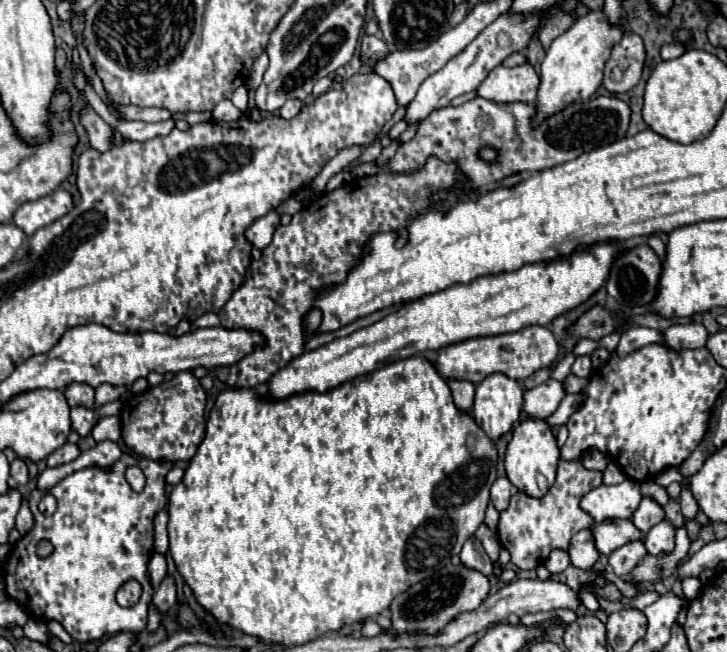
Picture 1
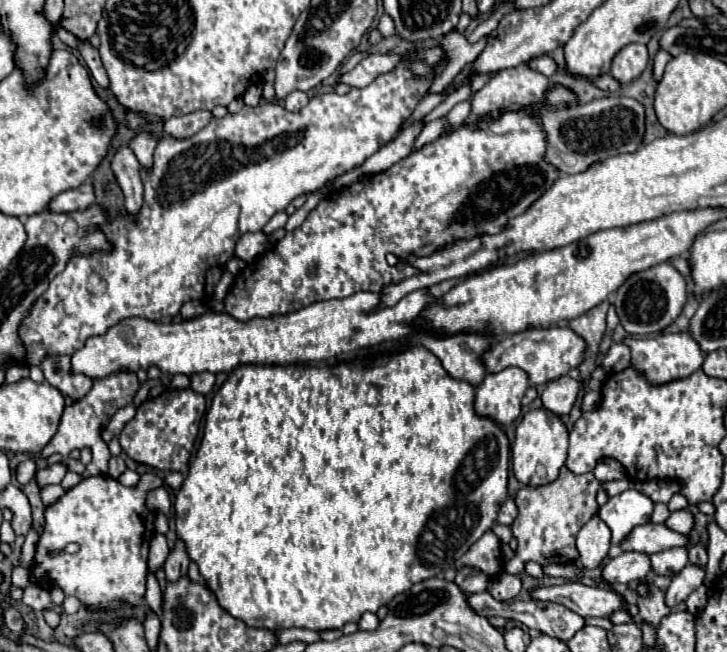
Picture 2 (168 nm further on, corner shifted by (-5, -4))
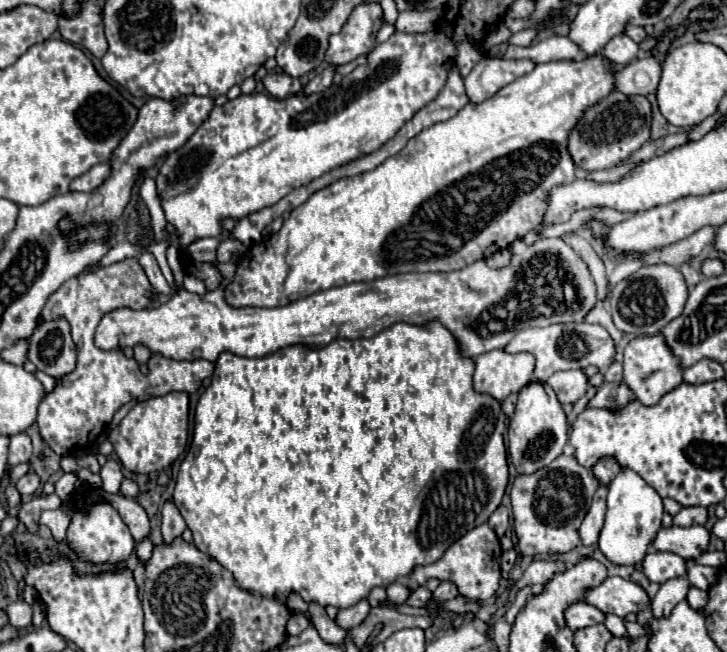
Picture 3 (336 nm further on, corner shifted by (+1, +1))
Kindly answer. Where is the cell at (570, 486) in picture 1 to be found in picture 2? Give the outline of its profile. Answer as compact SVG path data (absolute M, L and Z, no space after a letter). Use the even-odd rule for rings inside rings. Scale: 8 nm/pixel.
M562 467L556 481L550 485L524 485L516 493L516 507L518 517L512 523L512 533L518 539L518 551L512 561L506 563L506 573L518 575L524 571L526 561L534 561L540 565L548 563L576 563L578 561L578 549L576 549L576 533L580 527L598 511L596 493L600 489L598 479L594 473L574 475L570 469Z

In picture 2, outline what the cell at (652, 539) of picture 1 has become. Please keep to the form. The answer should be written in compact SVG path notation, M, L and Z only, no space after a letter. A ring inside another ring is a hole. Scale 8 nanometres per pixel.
M676 547L676 549L668 549L668 551L650 555L650 561L652 561L652 571L656 575L674 577L688 565L688 553L684 547Z

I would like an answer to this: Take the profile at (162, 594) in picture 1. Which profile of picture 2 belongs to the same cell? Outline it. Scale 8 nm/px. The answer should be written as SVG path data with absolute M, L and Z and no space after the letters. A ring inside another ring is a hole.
M176 539L176 545L172 547L172 551L166 557L164 563L164 571L166 571L166 579L168 581L176 581L178 577L188 573L188 553L186 553L186 545L182 539Z

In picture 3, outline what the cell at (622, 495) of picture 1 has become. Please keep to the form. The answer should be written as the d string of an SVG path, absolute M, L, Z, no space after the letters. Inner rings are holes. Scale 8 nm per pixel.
M622 468L608 488L606 520L598 540L600 552L614 564L638 564L644 558L648 544L652 542L652 532L656 532L656 528L662 524L662 514L664 506L658 492L636 472Z

